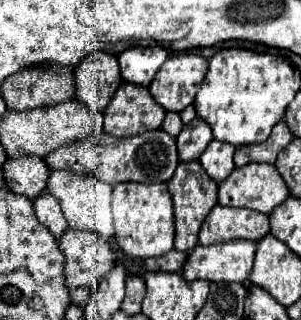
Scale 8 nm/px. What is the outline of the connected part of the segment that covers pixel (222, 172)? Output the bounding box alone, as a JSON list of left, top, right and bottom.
[199,140,235,182]

